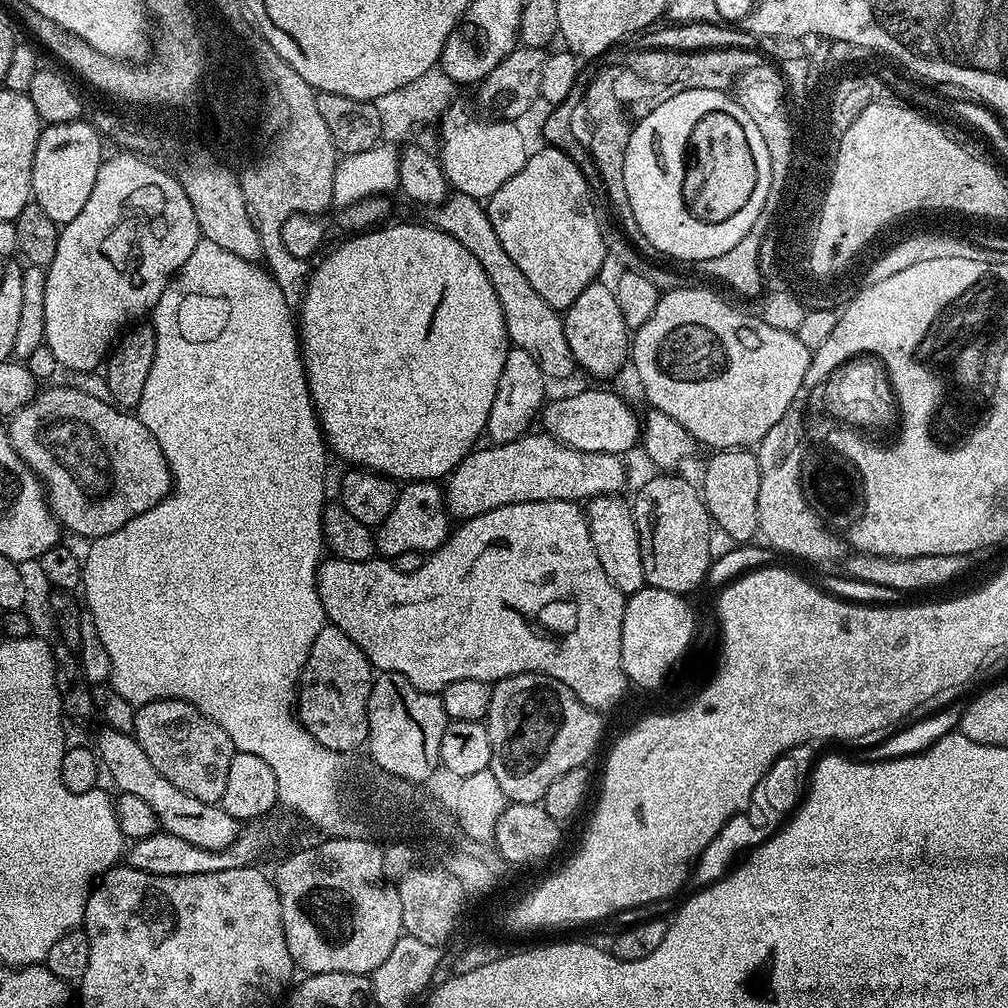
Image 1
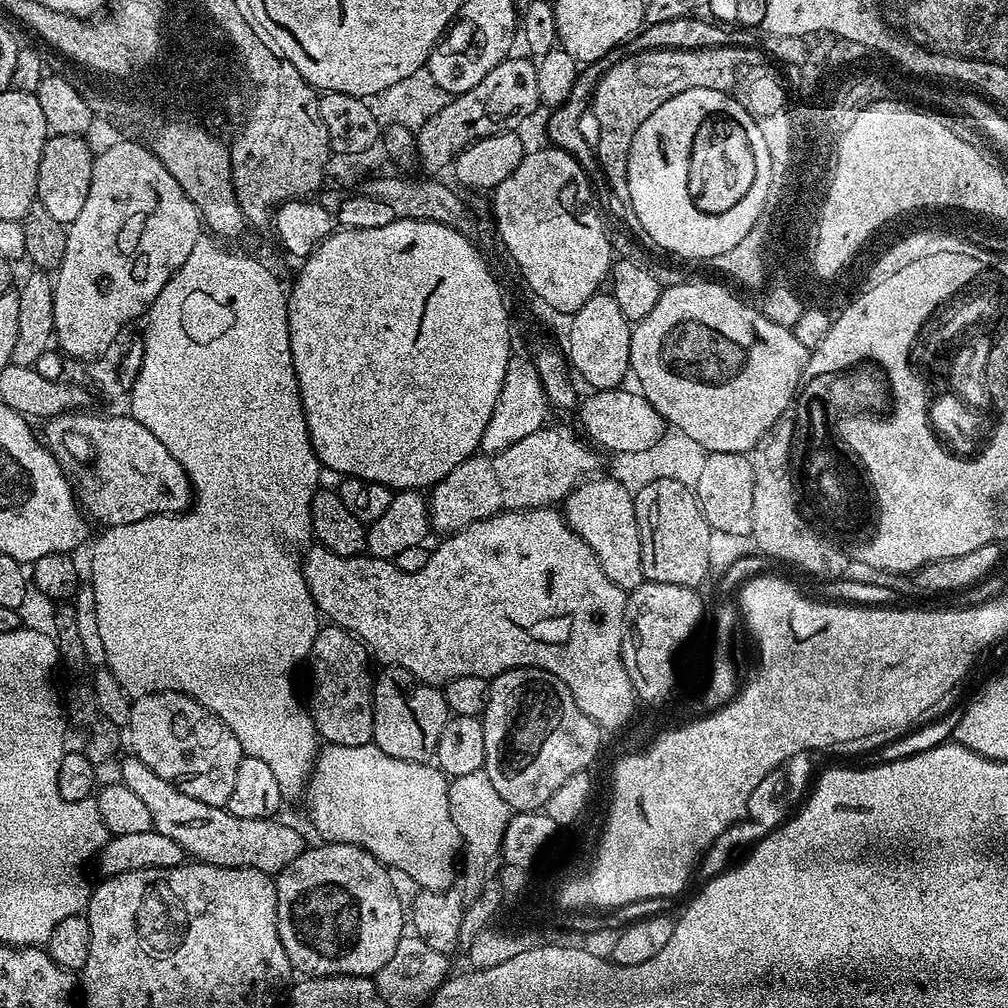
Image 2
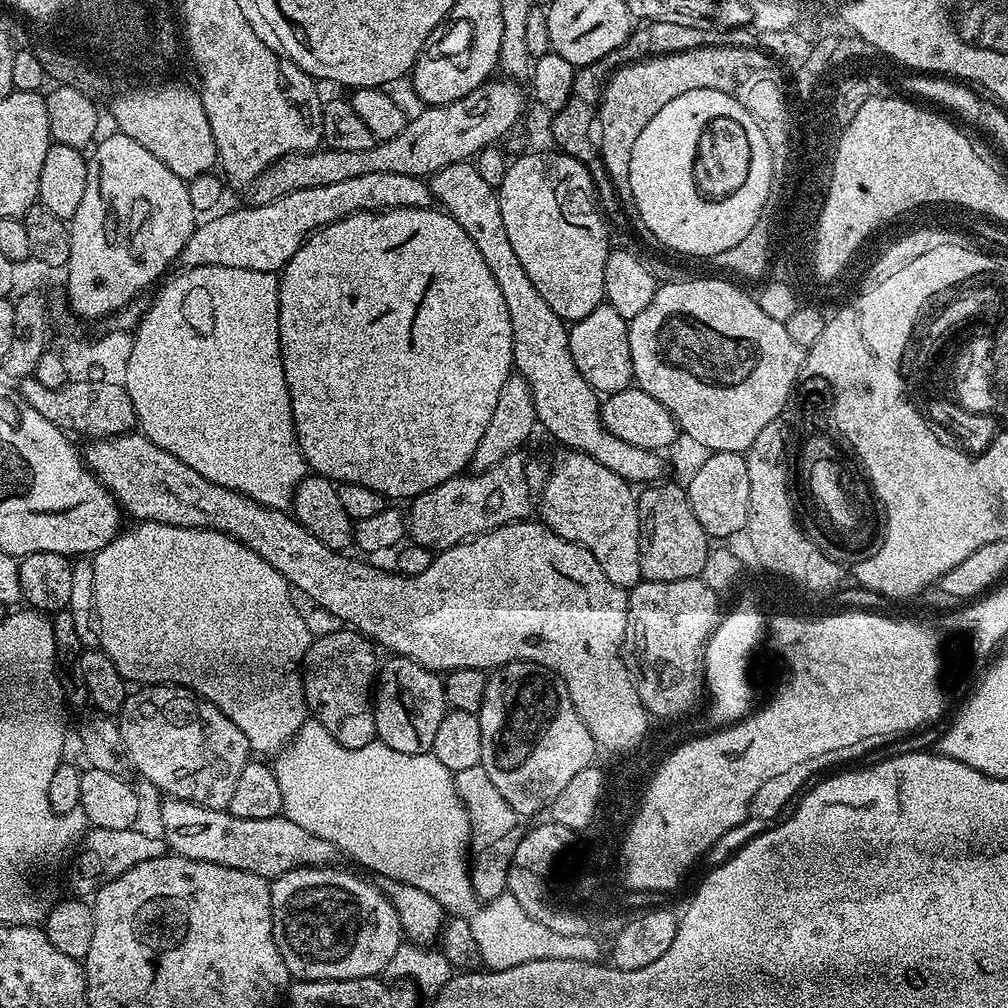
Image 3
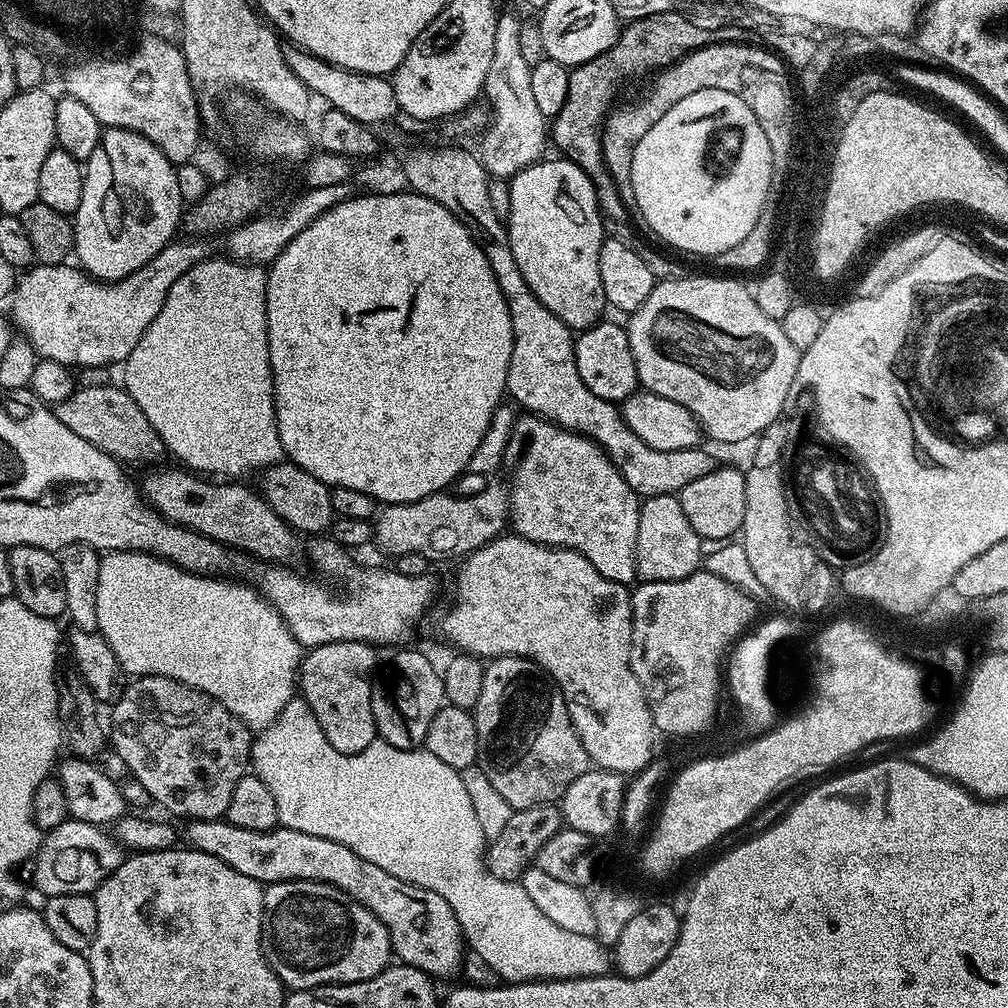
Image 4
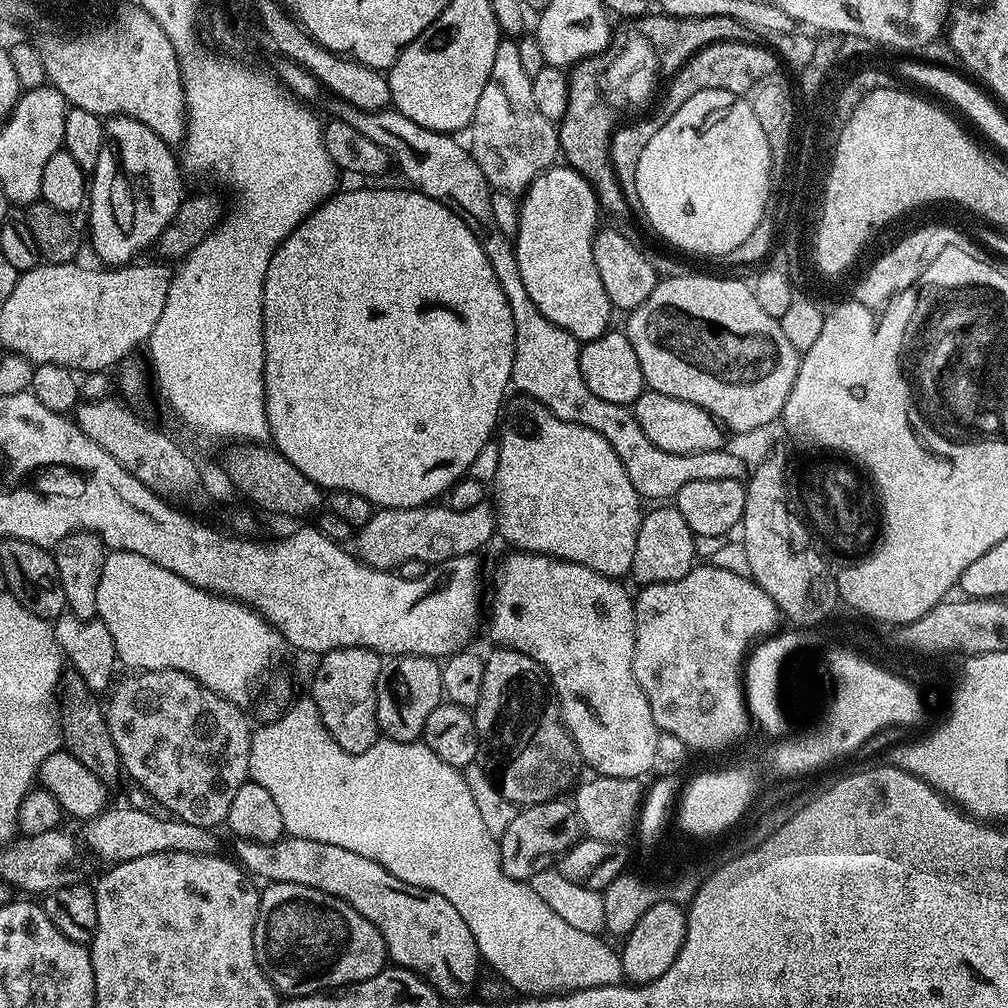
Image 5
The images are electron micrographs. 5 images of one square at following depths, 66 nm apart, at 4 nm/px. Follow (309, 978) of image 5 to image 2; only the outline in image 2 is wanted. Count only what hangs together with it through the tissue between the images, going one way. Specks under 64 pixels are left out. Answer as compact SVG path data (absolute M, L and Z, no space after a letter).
M320 842L317 848L312 848L312 846L305 847L304 852L298 854L298 858L294 858L294 862L290 862L290 866L286 866L280 872L275 873L276 893L278 894L278 938L282 938L282 950L286 950L286 958L291 962L293 969L295 969L297 973L300 972L300 974L308 978L313 976L366 976L372 978L375 977L376 972L382 970L382 966L393 957L395 947L398 946L400 937L405 935L406 932L406 904L400 901L400 896L396 893L396 888L392 885L392 880L388 875L390 875L389 869L381 864L380 860L376 856L373 856L371 852L367 852L364 848L359 848L356 844L338 844L335 842Z

